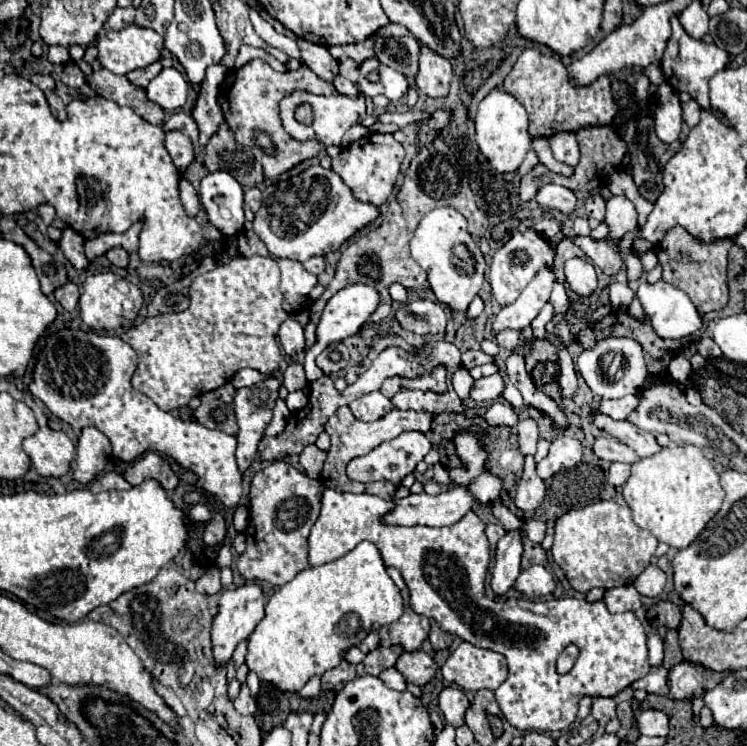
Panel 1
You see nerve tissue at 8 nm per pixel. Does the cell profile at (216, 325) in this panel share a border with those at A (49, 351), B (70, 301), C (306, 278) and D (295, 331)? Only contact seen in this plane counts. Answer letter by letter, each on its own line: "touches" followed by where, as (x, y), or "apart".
A: touches (134, 372)
B: apart
C: touches (279, 277)
D: touches (277, 338)

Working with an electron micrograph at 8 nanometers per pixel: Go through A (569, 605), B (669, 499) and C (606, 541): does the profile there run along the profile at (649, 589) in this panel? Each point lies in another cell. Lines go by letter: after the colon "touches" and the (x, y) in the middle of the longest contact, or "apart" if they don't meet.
A: apart
B: apart
C: touches (642, 572)

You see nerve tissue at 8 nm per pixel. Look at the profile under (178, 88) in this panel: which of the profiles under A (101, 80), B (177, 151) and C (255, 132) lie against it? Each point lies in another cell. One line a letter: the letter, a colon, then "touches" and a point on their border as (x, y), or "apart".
A: touches (153, 101)
B: apart
C: apart

